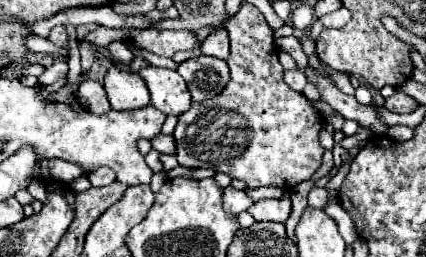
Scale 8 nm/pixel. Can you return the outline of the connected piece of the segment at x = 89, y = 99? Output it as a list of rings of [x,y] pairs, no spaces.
[[[95,80],[81,82],[81,86],[79,86],[79,102],[83,104],[83,108],[87,108],[89,112],[95,112],[99,116],[107,114],[111,110],[103,84],[95,82]]]

